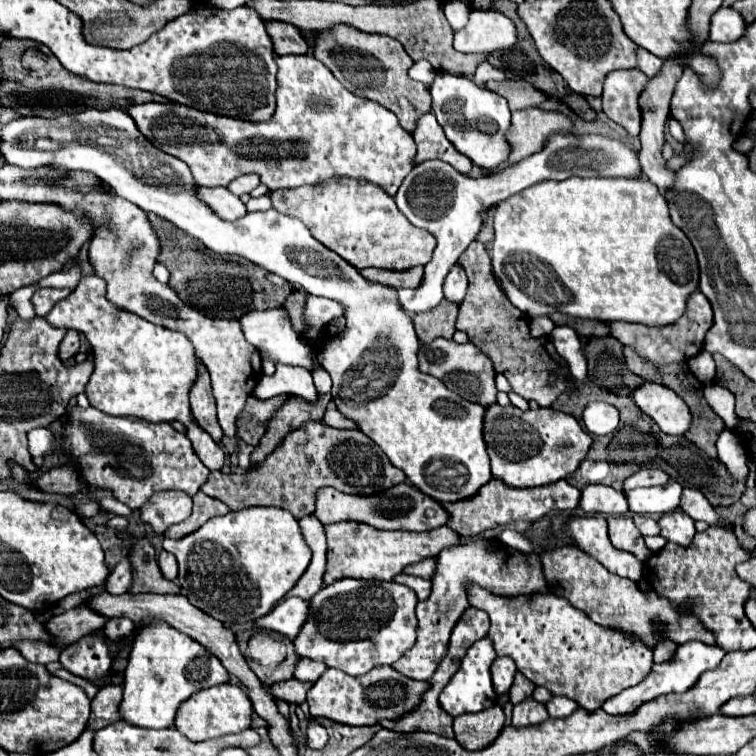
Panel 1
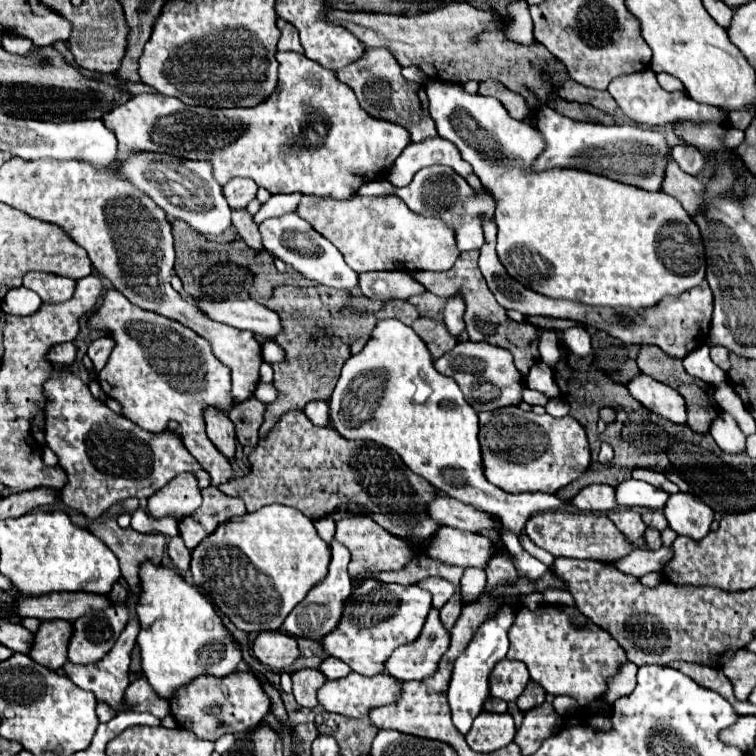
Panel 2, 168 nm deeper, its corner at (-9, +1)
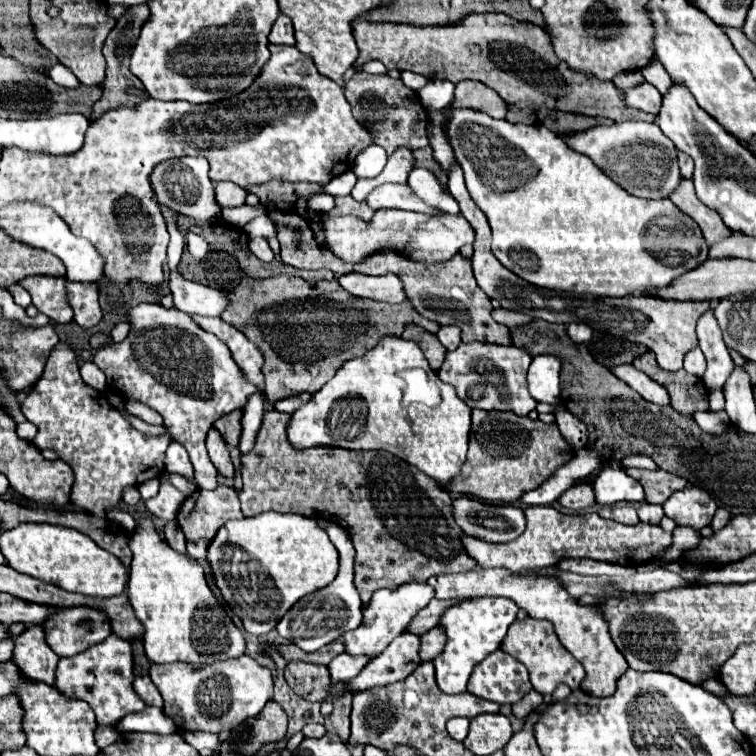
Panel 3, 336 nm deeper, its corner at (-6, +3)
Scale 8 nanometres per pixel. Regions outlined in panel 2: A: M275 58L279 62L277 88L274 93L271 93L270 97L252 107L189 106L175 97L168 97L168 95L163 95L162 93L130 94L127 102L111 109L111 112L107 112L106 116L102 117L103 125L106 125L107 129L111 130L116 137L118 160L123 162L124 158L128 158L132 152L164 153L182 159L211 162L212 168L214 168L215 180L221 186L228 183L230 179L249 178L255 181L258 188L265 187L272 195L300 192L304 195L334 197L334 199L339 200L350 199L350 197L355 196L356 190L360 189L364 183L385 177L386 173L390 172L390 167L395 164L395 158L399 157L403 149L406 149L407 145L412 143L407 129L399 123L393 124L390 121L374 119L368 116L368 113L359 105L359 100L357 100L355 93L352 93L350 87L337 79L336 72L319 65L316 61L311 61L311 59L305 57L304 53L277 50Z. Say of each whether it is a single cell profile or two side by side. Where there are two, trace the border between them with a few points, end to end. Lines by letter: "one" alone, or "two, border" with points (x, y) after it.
A: one

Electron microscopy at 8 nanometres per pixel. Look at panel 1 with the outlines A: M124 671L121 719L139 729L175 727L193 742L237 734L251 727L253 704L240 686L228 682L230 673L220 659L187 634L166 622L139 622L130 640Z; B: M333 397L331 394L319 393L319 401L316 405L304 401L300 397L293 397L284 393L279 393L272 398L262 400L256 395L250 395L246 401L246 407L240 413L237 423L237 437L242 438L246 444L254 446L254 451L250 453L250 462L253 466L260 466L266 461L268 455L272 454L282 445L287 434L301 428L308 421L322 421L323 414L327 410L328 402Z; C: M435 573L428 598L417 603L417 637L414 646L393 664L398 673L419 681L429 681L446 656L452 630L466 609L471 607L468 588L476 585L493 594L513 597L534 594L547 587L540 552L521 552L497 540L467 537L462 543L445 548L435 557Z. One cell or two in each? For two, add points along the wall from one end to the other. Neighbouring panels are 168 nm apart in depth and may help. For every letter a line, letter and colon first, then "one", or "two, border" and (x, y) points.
A: two, border (228, 683), (225, 682), (197, 690), (188, 697), (177, 708), (174, 718), (175, 726)
B: two, border (292, 396), (270, 418), (266, 431), (256, 447)
C: one

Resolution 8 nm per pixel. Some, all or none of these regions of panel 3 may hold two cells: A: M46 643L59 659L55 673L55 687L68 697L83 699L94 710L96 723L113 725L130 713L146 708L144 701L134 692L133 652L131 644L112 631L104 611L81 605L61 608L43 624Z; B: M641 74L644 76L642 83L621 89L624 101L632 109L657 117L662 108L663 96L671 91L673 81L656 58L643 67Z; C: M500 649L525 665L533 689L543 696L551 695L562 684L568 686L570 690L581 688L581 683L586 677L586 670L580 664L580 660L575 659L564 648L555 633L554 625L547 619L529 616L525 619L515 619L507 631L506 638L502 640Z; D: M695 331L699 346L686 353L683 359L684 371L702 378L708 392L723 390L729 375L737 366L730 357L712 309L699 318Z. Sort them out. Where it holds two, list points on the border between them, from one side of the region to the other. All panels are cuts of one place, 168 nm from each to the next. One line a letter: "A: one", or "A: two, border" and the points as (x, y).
A: two, border (112, 631), (98, 644), (77, 654), (61, 658)
B: two, border (644, 80), (647, 80), (663, 95)
C: one
D: two, border (699, 346), (706, 362), (706, 368), (701, 377)

